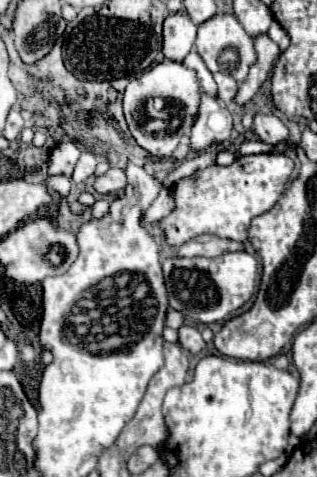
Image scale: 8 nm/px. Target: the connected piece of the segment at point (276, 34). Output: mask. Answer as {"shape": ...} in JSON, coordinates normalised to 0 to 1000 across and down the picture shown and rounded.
{"shape":[[[858,46],[852,63],[845,63],[845,75],[852,75],[877,96],[883,96],[883,105],[902,105],[909,92],[915,92],[915,80],[909,80],[902,63],[896,63],[877,46]]]}

